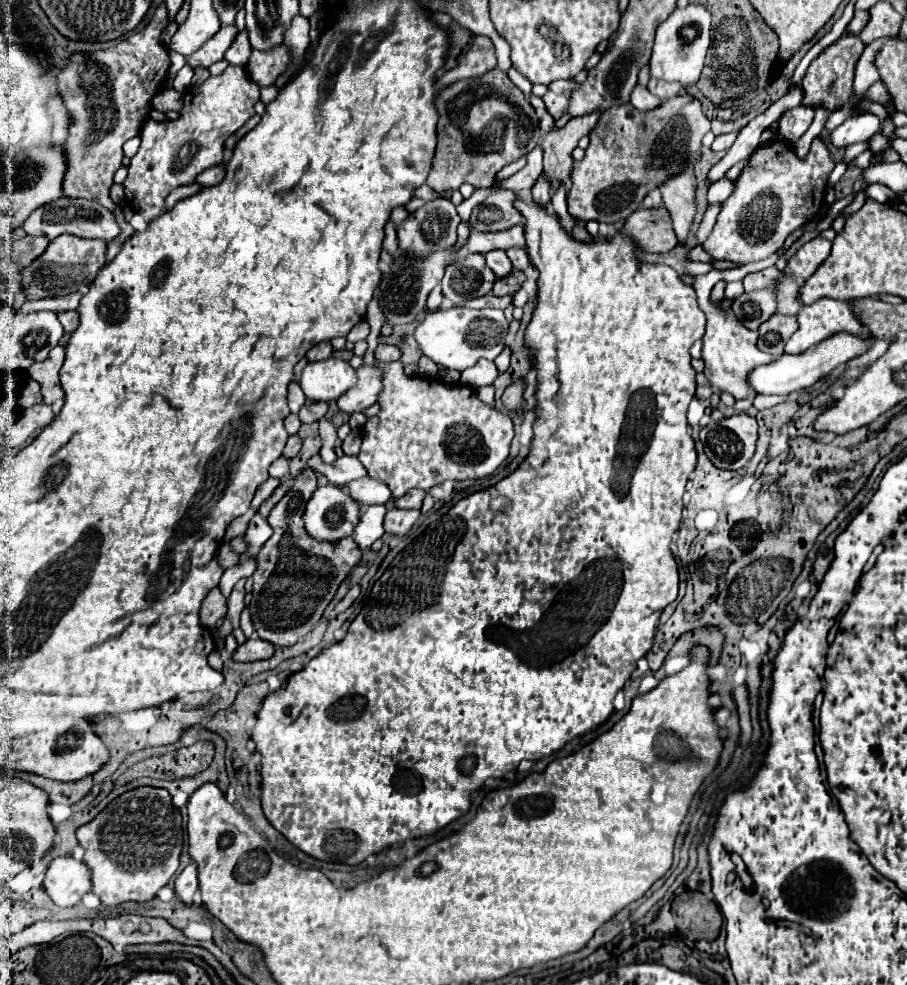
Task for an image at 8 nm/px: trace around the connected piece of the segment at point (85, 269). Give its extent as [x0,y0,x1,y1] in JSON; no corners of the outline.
[20,235,106,301]

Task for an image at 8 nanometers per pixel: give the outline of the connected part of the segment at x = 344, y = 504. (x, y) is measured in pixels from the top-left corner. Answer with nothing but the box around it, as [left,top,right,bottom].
[304,487,360,541]

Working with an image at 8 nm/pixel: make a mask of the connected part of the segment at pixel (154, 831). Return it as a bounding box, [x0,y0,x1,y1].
[76,787,182,907]

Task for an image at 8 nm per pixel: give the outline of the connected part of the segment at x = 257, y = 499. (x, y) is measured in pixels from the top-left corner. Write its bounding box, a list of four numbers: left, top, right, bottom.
[251,477,280,512]

